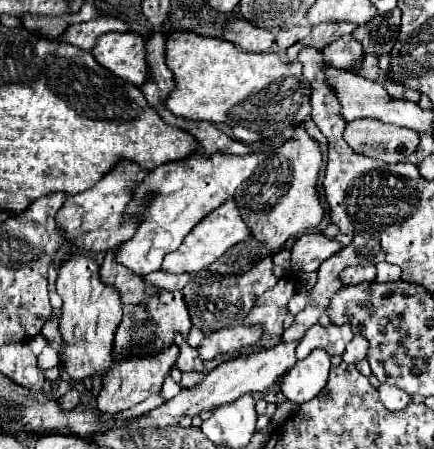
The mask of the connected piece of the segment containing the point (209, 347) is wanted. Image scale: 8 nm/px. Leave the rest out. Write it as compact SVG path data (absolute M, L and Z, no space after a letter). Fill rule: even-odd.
M232 326L232 328L222 328L218 332L212 332L206 336L200 346L198 354L202 360L212 360L218 354L228 354L232 350L240 350L246 346L252 346L260 340L262 336L262 326Z

